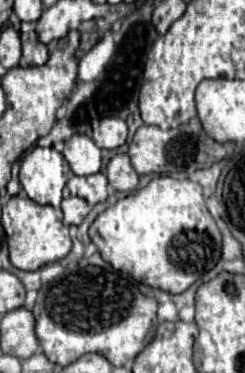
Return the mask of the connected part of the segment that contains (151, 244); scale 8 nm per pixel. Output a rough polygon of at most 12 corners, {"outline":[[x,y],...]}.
{"outline":[[157,176],[91,224],[101,258],[185,292],[221,258],[201,186]]}

